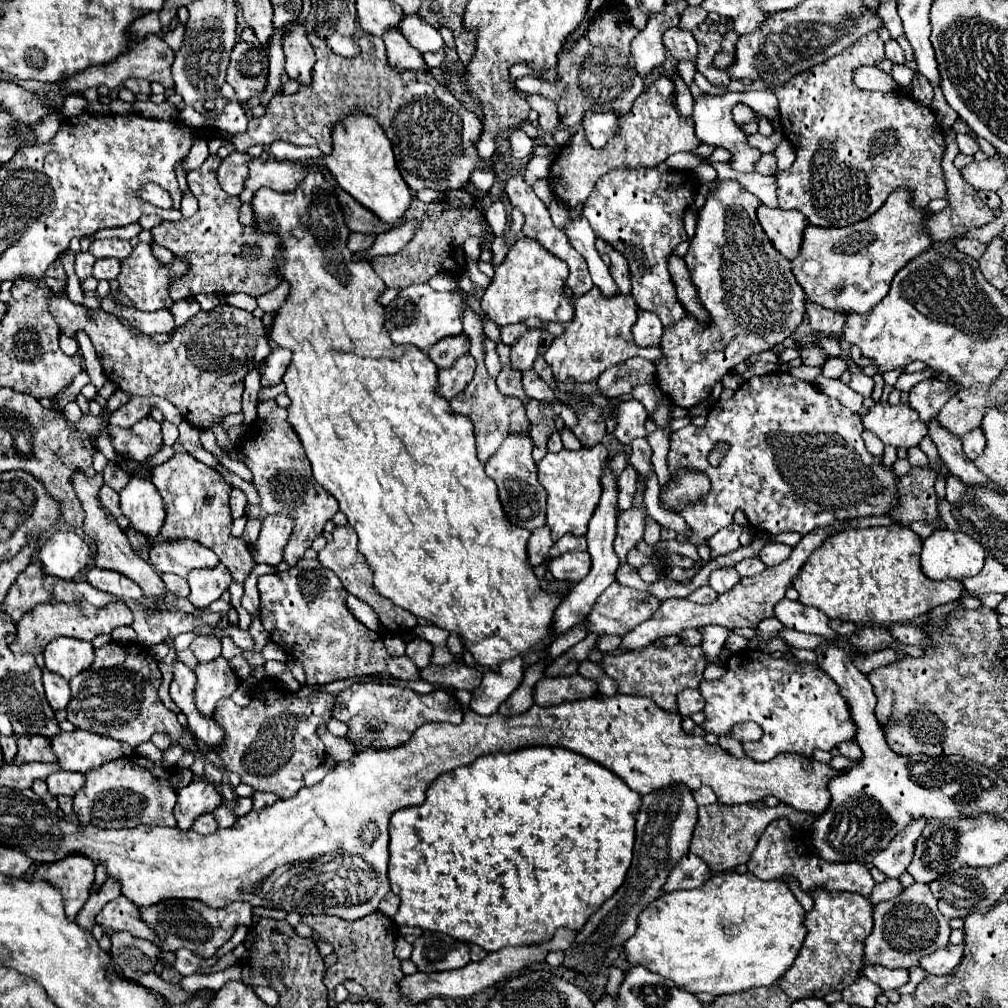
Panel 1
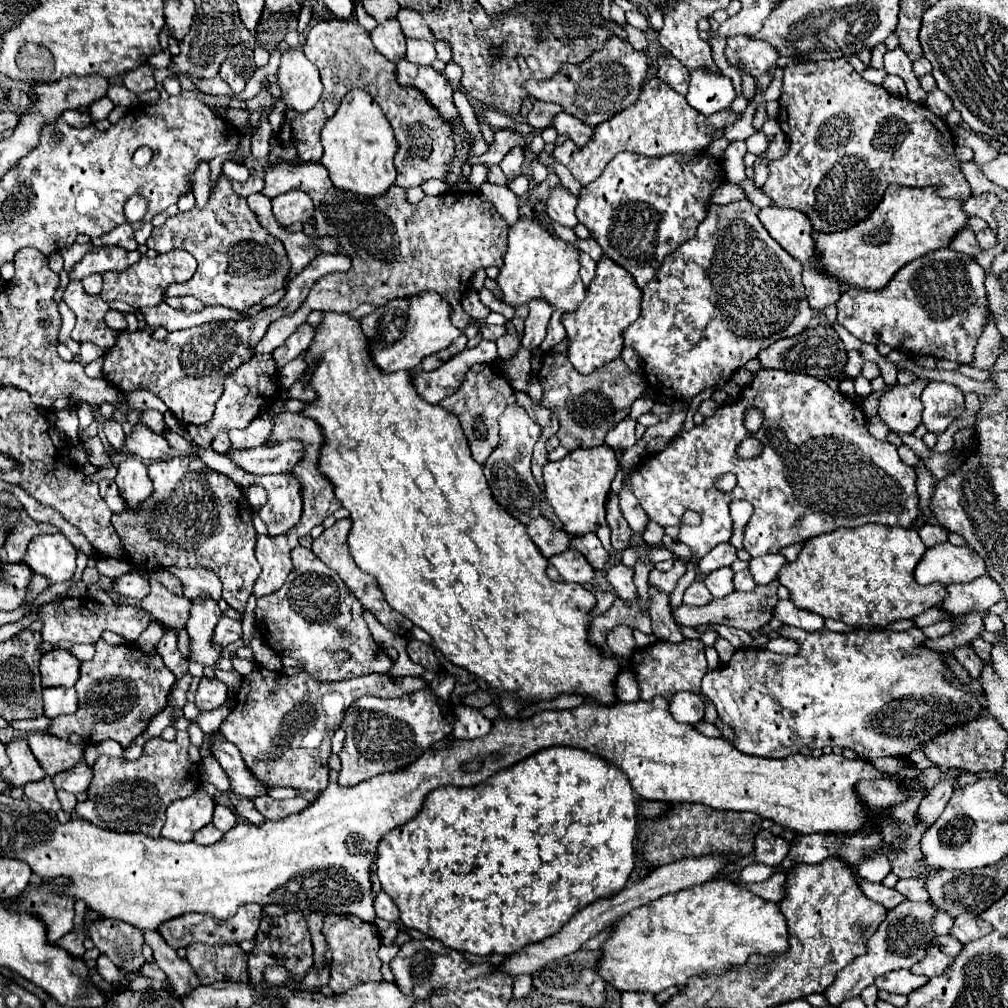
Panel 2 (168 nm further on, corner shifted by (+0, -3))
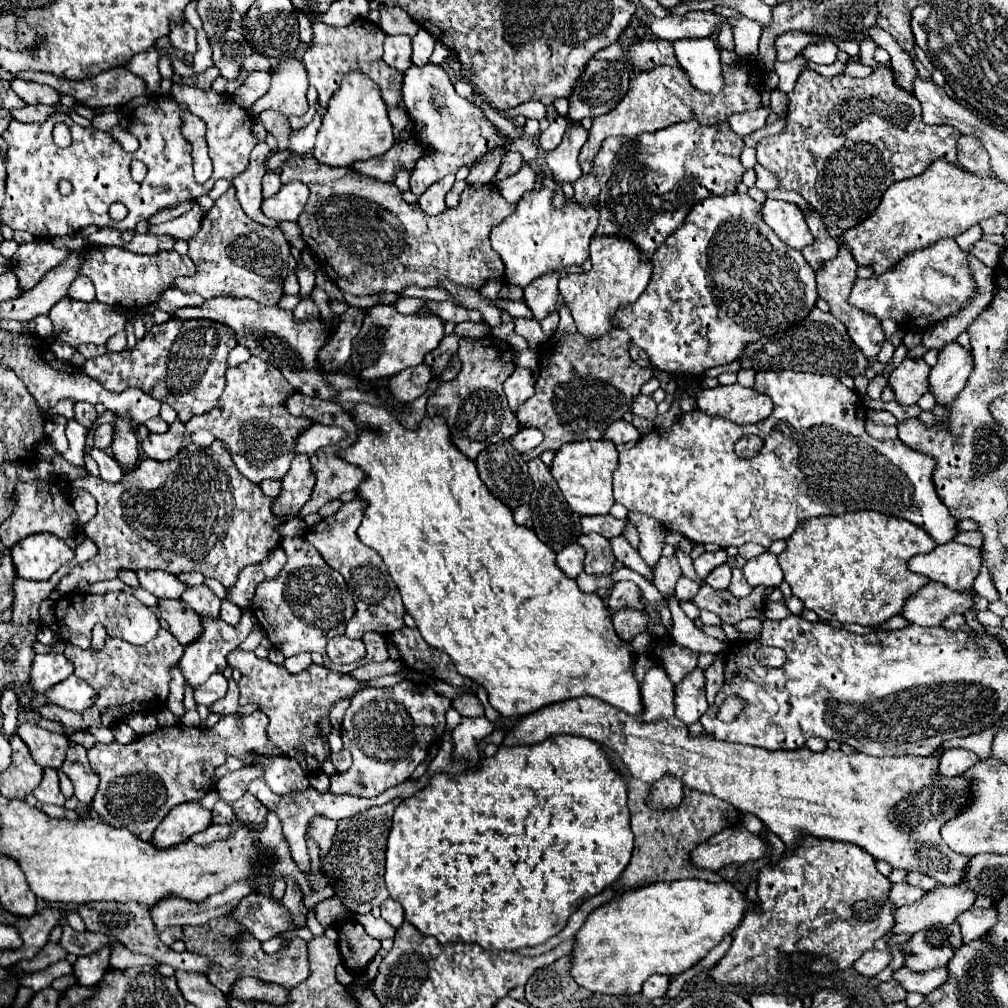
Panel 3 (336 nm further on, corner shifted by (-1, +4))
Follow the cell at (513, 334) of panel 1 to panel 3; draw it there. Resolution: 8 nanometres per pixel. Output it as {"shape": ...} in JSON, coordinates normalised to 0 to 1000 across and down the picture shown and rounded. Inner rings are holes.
{"shape":[[[454,320],[452,330],[456,330],[458,334],[482,334],[482,330],[488,330],[488,326],[482,320]]]}

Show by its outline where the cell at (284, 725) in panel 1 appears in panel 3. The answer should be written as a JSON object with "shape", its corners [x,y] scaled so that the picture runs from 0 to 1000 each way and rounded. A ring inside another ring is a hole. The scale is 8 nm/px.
{"shape":[[[232,644],[226,648],[226,658],[238,664],[240,674],[236,676],[238,682],[238,699],[256,699],[258,705],[266,709],[266,721],[264,729],[276,743],[280,743],[280,749],[296,753],[302,767],[310,767],[313,763],[319,763],[319,757],[327,749],[327,739],[323,731],[319,729],[317,715],[327,713],[327,703],[337,693],[347,693],[351,688],[361,684],[361,678],[339,668],[331,668],[323,664],[321,660],[308,660],[306,664],[298,668],[286,668],[282,660],[272,660],[266,654],[258,654],[252,648]],[[298,747],[298,751],[290,749]]]}

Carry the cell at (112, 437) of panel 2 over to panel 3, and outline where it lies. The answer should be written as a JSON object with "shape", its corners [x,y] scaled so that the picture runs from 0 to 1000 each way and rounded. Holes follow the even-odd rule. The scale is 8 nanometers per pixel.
{"shape":[[[101,420],[95,428],[95,443],[97,445],[105,445],[109,443],[109,438],[113,436],[113,422],[109,420]]]}

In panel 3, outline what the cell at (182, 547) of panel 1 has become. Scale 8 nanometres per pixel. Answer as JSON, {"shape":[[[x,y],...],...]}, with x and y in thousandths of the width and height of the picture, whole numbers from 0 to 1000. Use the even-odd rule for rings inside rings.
{"shape":[[[190,580],[188,584],[185,584],[185,588],[181,588],[179,592],[188,604],[192,604],[198,610],[208,610],[208,612],[216,612],[218,608],[218,594],[214,592],[214,588],[206,582],[206,580]]]}

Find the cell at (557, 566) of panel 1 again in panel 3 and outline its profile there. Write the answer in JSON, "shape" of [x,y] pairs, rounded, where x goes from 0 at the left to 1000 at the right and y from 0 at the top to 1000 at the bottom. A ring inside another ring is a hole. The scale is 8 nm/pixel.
{"shape":[[[573,539],[562,541],[552,551],[552,559],[565,574],[571,574],[579,566],[579,545],[577,545],[577,541],[573,541]]]}

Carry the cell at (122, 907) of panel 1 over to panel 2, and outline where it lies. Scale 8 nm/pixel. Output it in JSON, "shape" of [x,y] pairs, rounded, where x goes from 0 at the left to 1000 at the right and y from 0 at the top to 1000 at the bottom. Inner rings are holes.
{"shape":[[[156,923],[142,925],[142,929],[144,929],[144,935],[152,940],[152,948],[154,948],[156,958],[170,972],[172,984],[178,990],[188,988],[188,984],[199,976],[195,966],[193,966],[193,962],[188,958],[188,954],[184,950],[178,950],[176,944],[164,937],[162,929]]]}

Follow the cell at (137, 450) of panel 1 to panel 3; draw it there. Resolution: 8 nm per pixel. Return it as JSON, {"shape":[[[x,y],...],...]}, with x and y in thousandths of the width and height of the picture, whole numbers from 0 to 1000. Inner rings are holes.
{"shape":[[[176,414],[169,422],[167,430],[149,430],[143,438],[141,438],[141,445],[149,455],[155,457],[167,457],[171,455],[183,441],[183,430],[185,426],[183,420]]]}

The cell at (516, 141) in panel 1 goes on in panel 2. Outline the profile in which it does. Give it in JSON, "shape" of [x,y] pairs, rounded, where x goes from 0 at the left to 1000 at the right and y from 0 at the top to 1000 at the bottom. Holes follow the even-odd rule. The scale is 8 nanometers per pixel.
{"shape":[[[509,147],[509,149],[497,159],[497,169],[501,171],[501,175],[503,175],[505,181],[517,173],[519,157],[521,157],[521,155],[519,155],[519,149],[517,149],[517,147]]]}

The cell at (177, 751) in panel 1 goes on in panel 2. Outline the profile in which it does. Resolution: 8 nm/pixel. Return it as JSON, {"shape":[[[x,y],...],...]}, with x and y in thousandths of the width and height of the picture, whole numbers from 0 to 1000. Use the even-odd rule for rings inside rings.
{"shape":[[[178,724],[170,736],[148,732],[142,750],[132,756],[98,750],[92,758],[92,768],[94,772],[88,780],[86,794],[78,796],[74,802],[76,810],[104,823],[138,825],[150,831],[160,829],[166,800],[178,792],[186,792],[197,780],[197,758],[193,758],[186,748],[184,724]]]}

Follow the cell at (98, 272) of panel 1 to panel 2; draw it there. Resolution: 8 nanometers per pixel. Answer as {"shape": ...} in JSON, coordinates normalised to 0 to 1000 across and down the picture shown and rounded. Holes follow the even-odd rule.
{"shape":[[[92,272],[92,274],[86,274],[82,278],[82,286],[86,292],[98,292],[100,290],[100,272]]]}

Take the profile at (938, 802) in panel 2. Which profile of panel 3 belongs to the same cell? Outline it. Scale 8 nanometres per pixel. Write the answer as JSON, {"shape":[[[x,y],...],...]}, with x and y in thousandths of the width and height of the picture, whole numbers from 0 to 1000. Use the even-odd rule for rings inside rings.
{"shape":[[[942,743],[937,745],[937,749],[933,751],[933,771],[950,771],[954,769],[958,763],[966,761],[966,757],[970,757],[972,751],[960,743]]]}

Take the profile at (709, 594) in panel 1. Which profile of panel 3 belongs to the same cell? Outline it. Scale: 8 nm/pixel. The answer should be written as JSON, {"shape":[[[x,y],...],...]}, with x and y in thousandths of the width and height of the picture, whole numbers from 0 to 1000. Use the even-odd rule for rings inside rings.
{"shape":[[[677,570],[671,578],[671,594],[673,596],[685,596],[692,588],[692,584],[694,584],[694,580],[690,576]]]}

